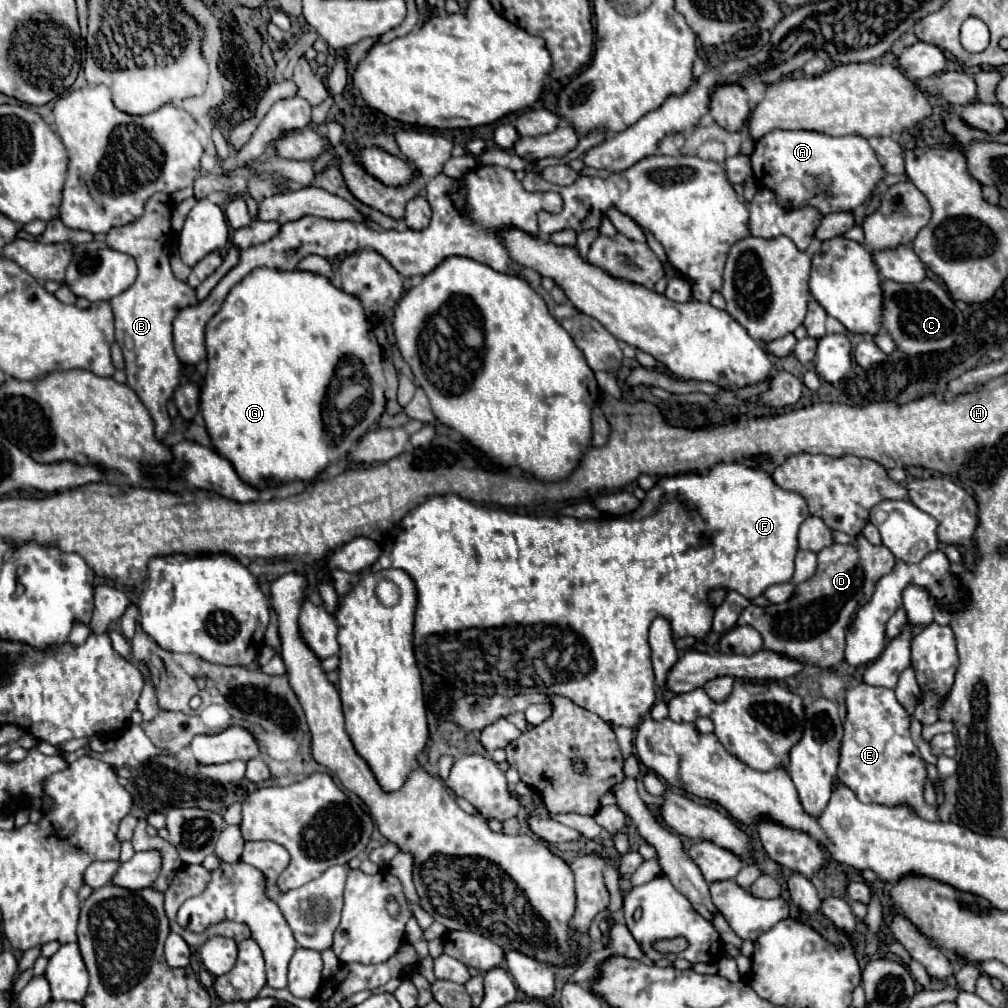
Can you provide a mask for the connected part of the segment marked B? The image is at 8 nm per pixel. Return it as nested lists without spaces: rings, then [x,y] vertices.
[[[154,195],[154,199],[146,203],[142,219],[128,223],[126,227],[114,227],[106,235],[106,243],[110,249],[132,255],[138,265],[138,277],[134,285],[128,287],[122,295],[110,299],[110,307],[116,323],[116,343],[122,347],[126,361],[126,383],[136,391],[144,407],[150,411],[156,439],[164,441],[172,423],[168,415],[166,425],[166,405],[182,377],[182,361],[178,359],[172,345],[172,323],[178,311],[198,303],[196,291],[190,285],[178,281],[170,269],[170,195]]]

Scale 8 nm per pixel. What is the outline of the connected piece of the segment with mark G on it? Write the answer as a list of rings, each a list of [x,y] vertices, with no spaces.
[[[258,267],[250,275],[246,275],[238,285],[232,287],[220,311],[206,325],[206,349],[208,349],[208,373],[202,387],[200,409],[206,421],[208,435],[220,455],[226,455],[234,469],[242,479],[250,479],[250,483],[258,483],[262,475],[270,475],[270,479],[278,479],[278,483],[290,483],[296,479],[312,481],[314,475],[324,469],[330,461],[344,457],[354,443],[380,419],[386,407],[384,387],[386,379],[382,373],[382,347],[374,337],[372,325],[366,319],[362,301],[330,283],[330,279],[310,273],[310,271],[282,271]]]

